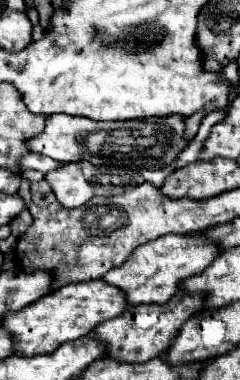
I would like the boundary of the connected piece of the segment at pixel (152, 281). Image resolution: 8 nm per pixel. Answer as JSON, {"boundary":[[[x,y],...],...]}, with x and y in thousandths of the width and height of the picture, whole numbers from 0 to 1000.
{"boundary":[[[692,618],[558,655],[525,692],[458,708],[442,724],[425,724],[425,739],[492,755],[517,771],[533,808],[583,797],[692,797],[742,766],[742,734],[775,734],[775,724],[842,713],[842,703],[858,703],[858,692],[875,692],[875,682],[892,682],[908,666],[917,661],[892,661],[875,639],[808,629],[808,618]]]}

